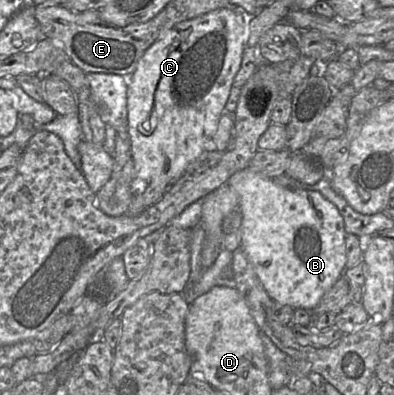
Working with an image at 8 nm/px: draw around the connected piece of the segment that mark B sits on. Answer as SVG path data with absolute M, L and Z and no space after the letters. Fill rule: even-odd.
M250 167L235 172L227 182L237 193L242 214L241 248L273 301L294 309L313 310L344 274L346 245L344 219L338 208L319 191L289 189Z

